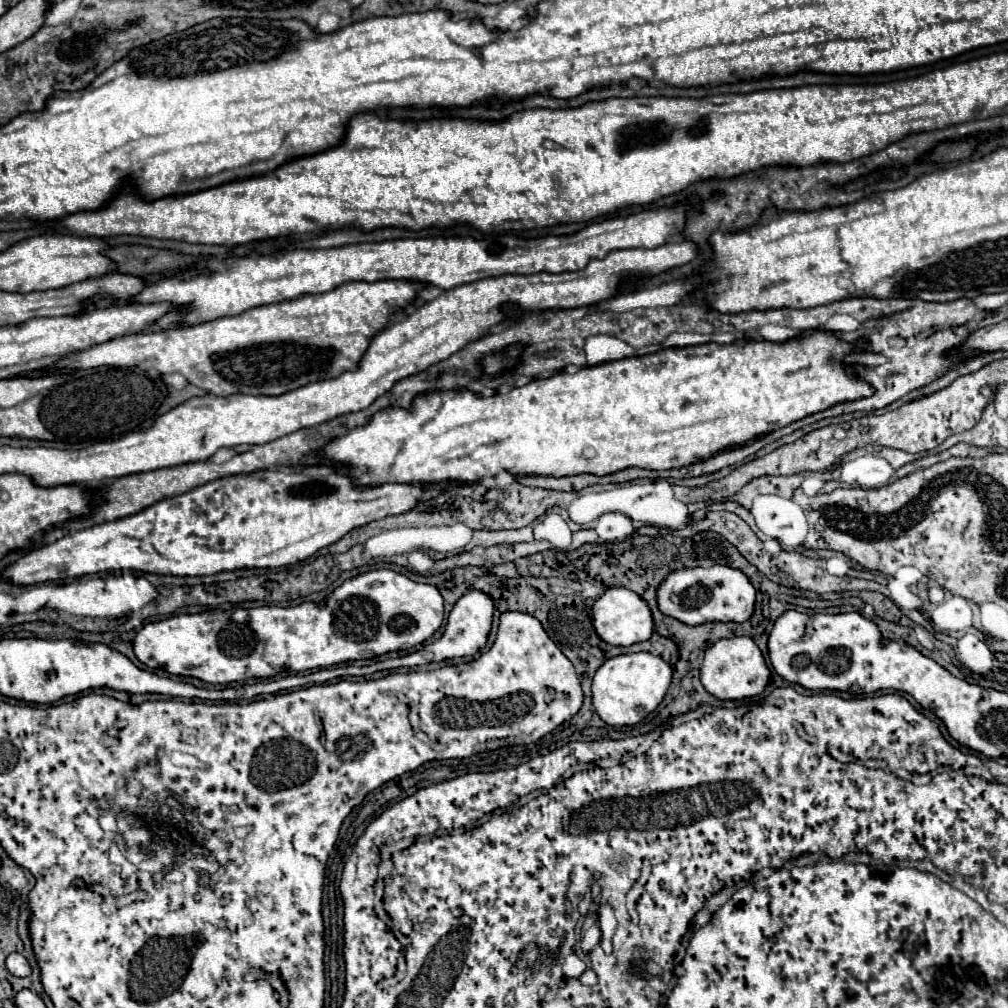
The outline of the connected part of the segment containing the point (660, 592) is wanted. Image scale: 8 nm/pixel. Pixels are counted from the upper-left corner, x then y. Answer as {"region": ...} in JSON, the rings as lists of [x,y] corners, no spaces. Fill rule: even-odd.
{"region":[[[715,565],[709,569],[679,569],[669,573],[669,577],[661,583],[661,589],[657,589],[657,601],[659,609],[679,619],[687,625],[701,625],[701,623],[743,623],[747,621],[755,611],[755,587],[751,585],[749,577],[733,567],[727,565]],[[743,597],[749,597],[749,611],[743,605]]]}

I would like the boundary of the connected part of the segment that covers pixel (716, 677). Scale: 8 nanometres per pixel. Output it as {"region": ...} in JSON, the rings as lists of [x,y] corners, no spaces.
{"region":[[[751,637],[719,639],[713,647],[705,651],[705,659],[701,665],[701,683],[713,697],[721,701],[737,701],[763,693],[769,677],[771,671],[765,663],[765,657]]]}

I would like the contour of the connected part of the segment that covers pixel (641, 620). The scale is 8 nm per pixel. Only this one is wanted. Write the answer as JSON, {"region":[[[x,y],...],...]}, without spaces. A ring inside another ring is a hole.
{"region":[[[611,587],[593,603],[593,625],[597,635],[609,645],[627,647],[647,641],[653,635],[653,615],[647,601],[625,587]]]}

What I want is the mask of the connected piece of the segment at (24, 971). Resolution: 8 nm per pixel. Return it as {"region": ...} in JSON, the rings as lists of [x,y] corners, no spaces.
{"region":[[[11,953],[7,957],[7,969],[15,975],[15,977],[29,977],[31,975],[31,965],[27,961],[25,955],[21,953]]]}

